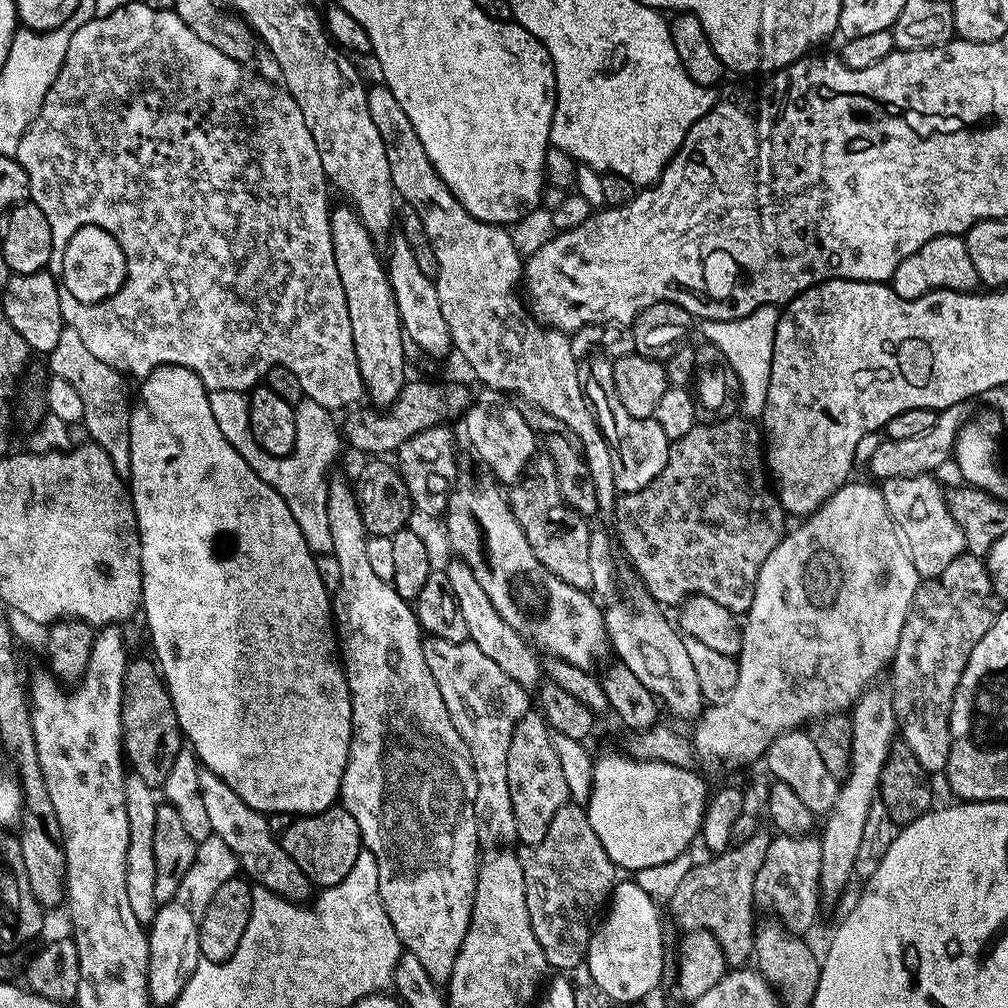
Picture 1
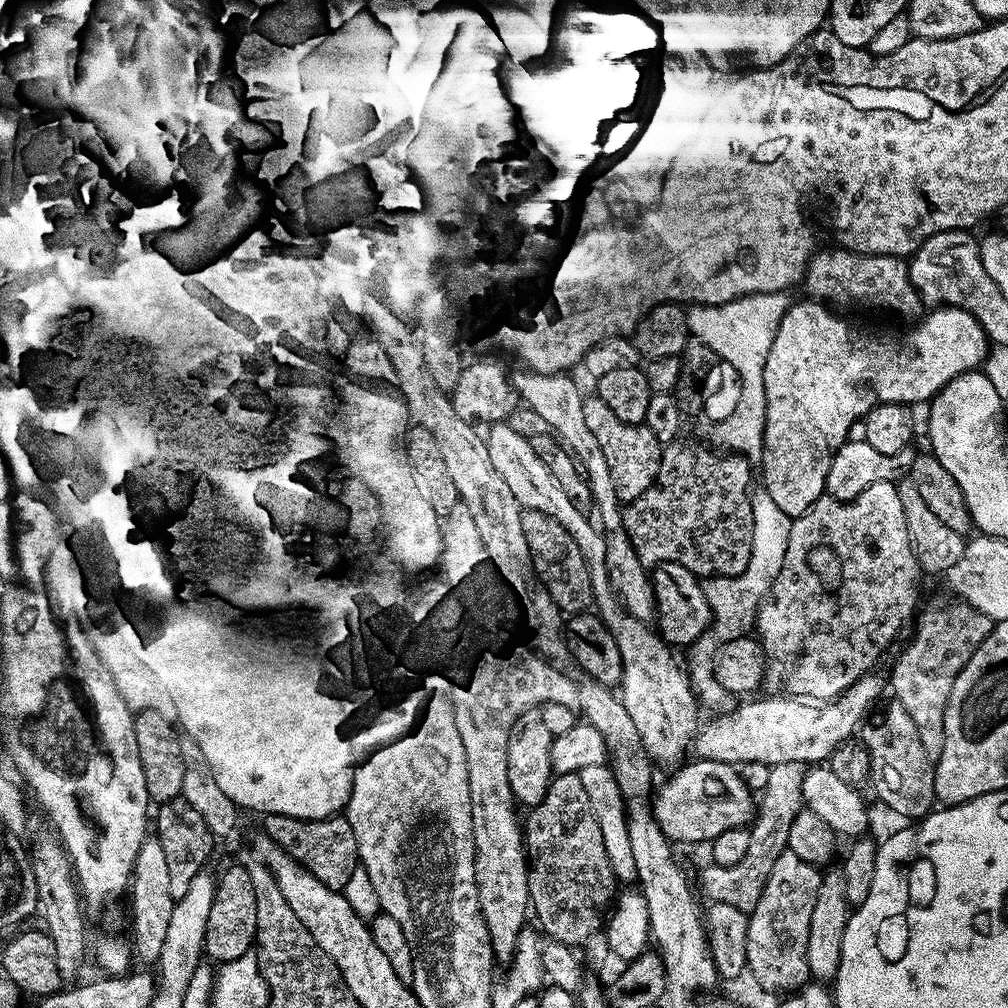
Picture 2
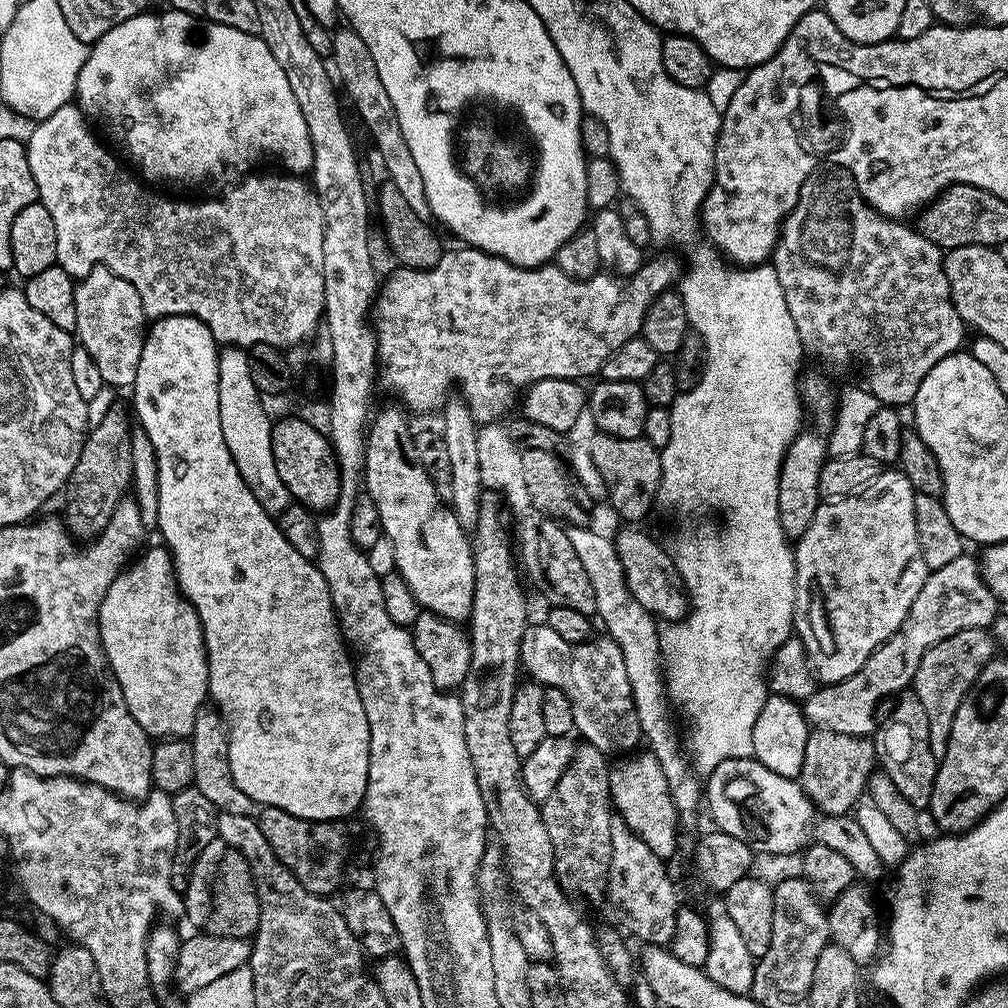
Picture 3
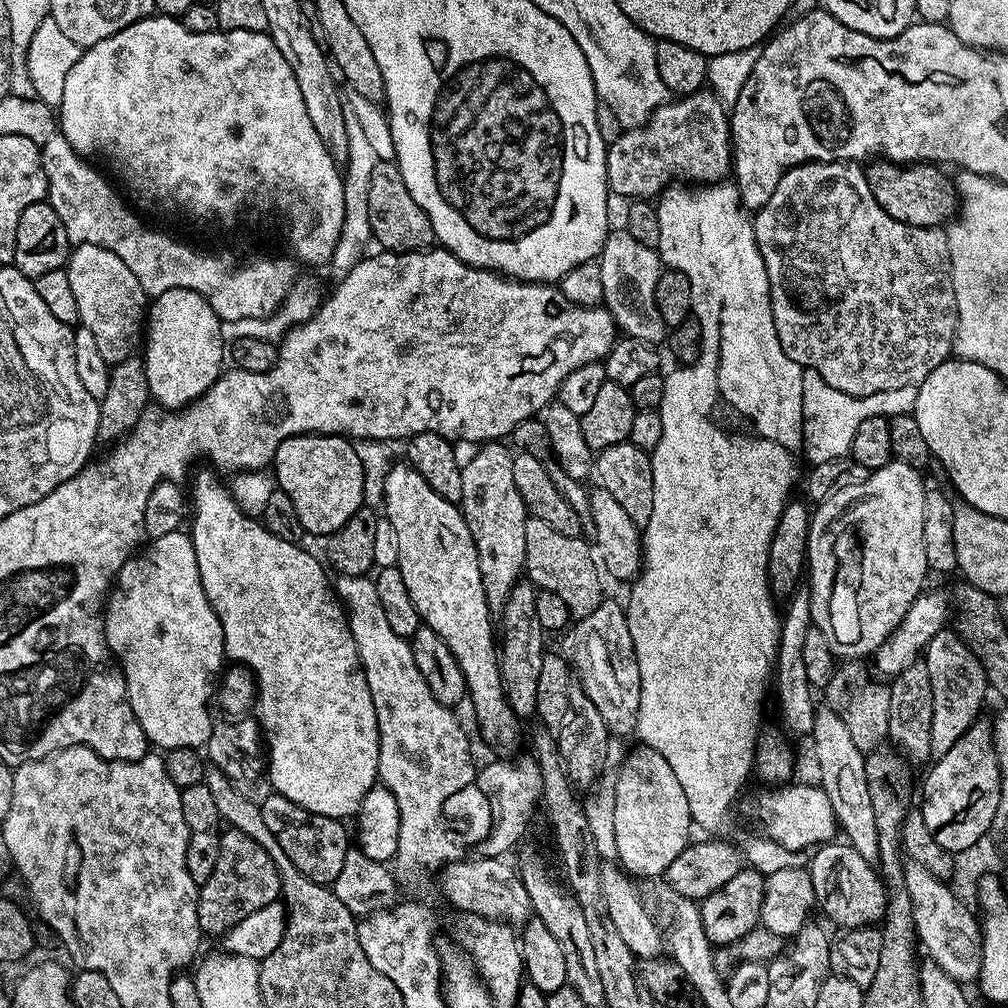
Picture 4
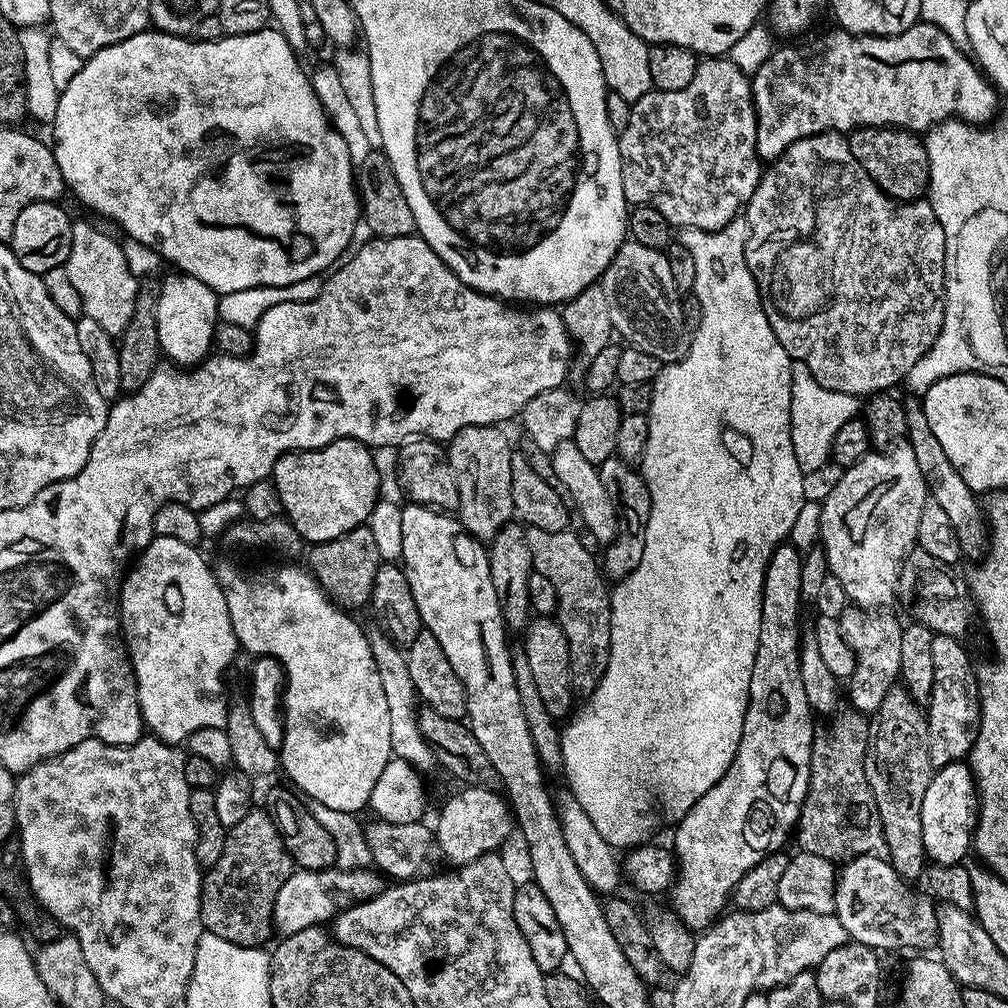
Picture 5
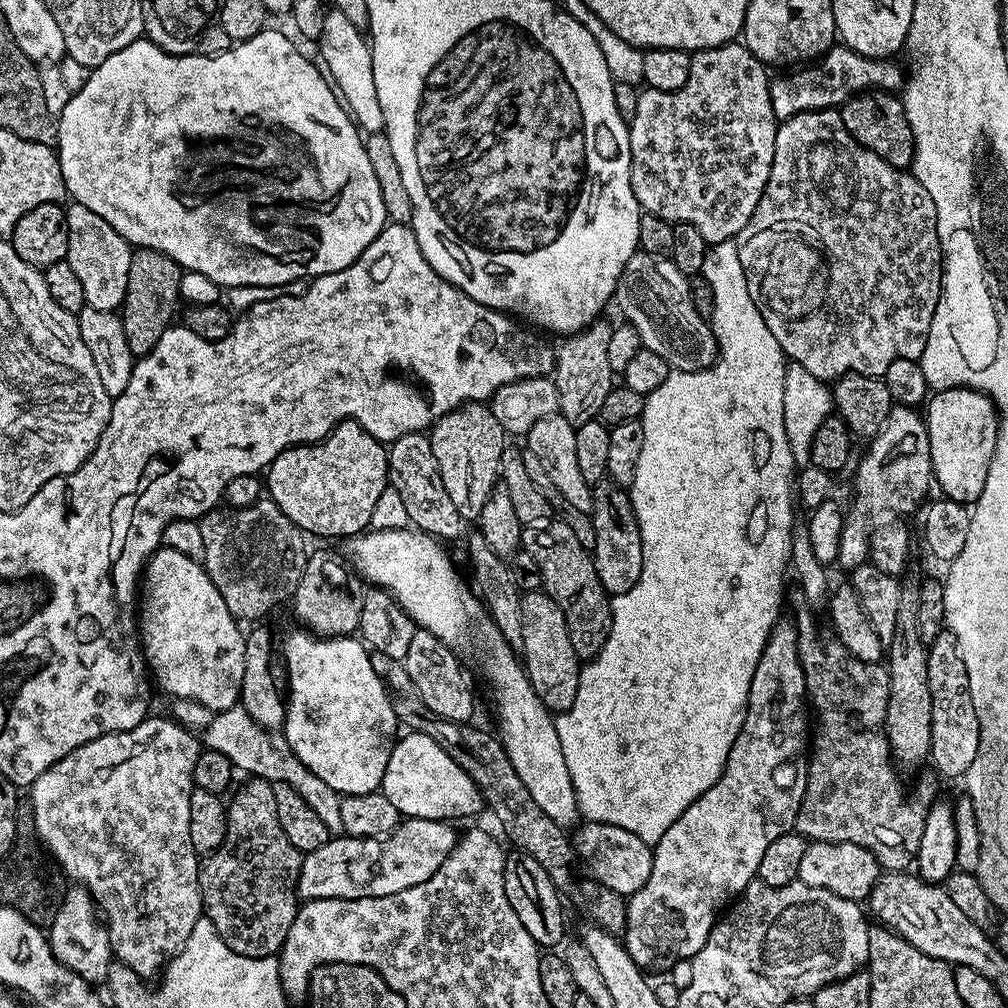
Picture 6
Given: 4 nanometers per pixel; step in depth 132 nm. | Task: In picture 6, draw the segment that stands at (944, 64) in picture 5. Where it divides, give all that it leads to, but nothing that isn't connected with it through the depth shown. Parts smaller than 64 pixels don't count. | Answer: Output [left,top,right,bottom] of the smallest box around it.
[770,46,906,121]

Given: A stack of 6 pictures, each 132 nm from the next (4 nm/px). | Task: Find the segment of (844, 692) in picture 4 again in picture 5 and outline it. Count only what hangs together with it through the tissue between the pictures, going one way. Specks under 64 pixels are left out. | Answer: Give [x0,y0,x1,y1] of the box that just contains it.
[838,606,905,714]

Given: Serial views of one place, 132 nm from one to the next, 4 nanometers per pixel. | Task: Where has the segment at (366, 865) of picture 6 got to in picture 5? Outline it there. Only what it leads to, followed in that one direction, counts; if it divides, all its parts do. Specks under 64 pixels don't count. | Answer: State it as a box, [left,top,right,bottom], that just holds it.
[272,786,514,937]

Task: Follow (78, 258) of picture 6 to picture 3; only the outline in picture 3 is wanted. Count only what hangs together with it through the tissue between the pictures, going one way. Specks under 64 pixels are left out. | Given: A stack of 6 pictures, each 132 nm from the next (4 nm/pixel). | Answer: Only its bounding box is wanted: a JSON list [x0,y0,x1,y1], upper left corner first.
[74,266,146,389]

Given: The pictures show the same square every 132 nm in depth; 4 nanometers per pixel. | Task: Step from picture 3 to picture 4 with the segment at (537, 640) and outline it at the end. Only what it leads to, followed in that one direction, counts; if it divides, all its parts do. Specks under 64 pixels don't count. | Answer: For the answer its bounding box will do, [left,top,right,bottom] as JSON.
[561,599,641,736]

